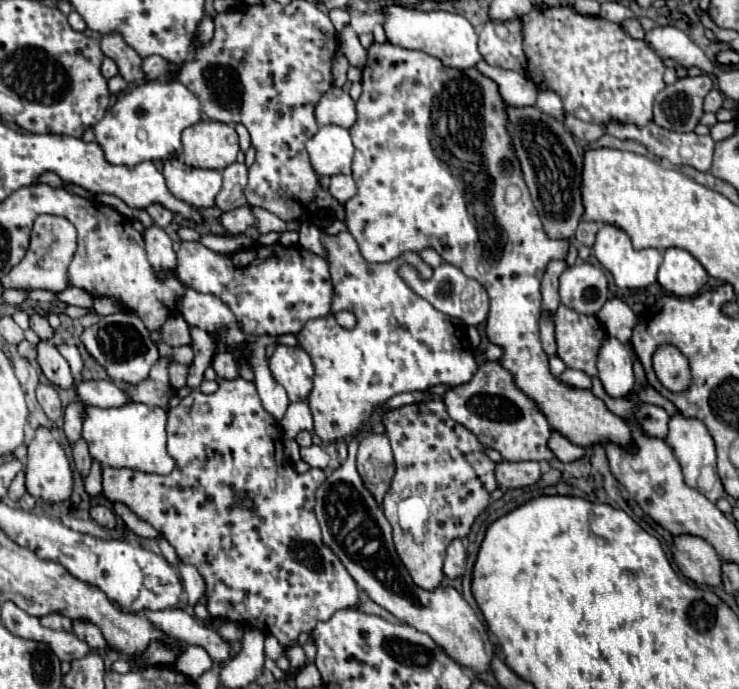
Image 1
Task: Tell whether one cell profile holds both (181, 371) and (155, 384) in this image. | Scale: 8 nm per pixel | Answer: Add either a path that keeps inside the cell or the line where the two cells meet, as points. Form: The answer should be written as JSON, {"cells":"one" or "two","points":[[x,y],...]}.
{"cells":"two","points":[[171,362],[168,365],[167,370],[170,385],[172,386],[172,389],[175,389],[176,392]]}

